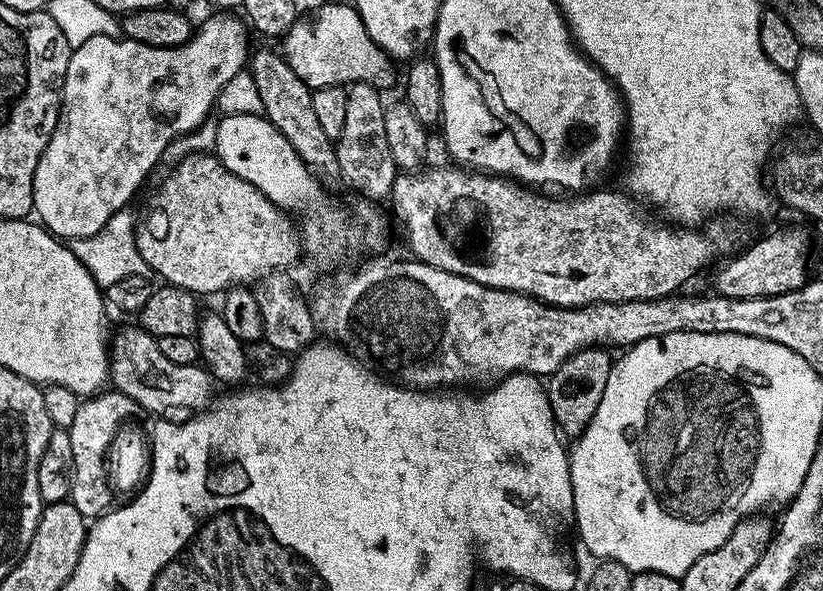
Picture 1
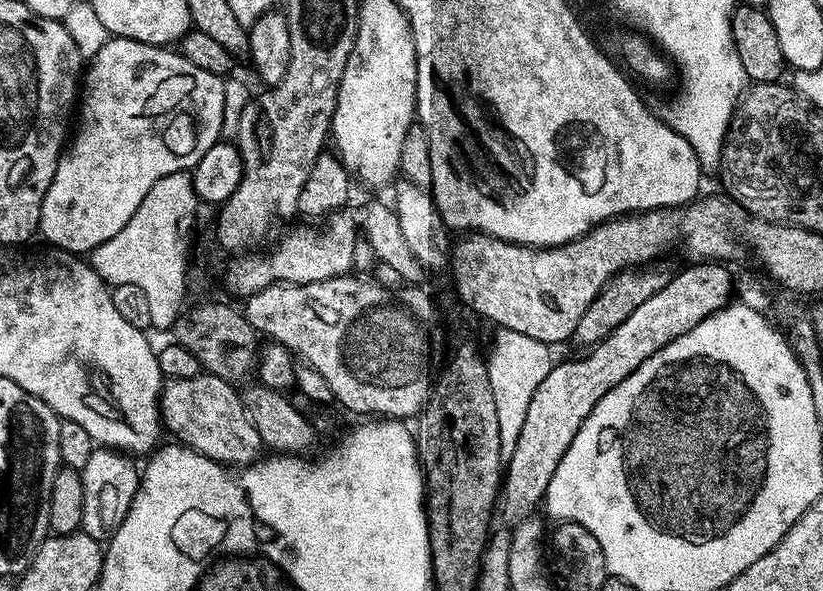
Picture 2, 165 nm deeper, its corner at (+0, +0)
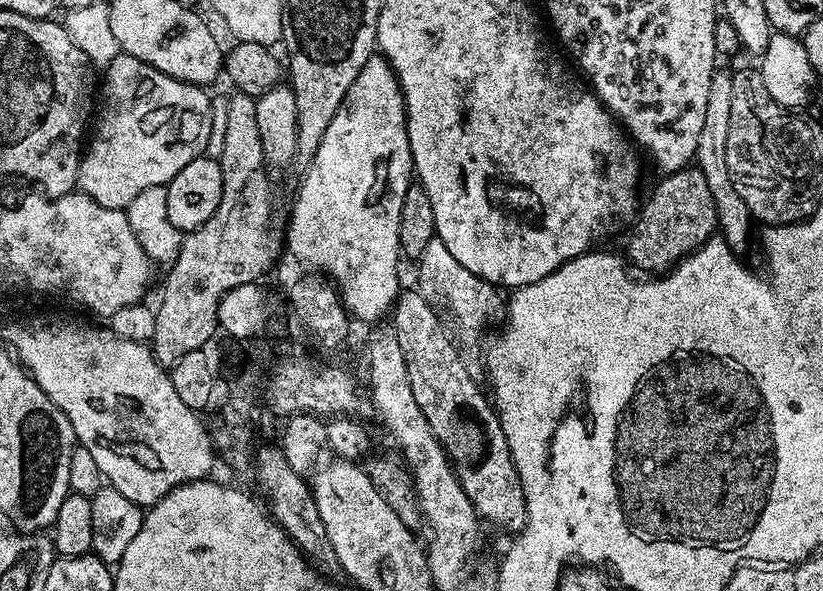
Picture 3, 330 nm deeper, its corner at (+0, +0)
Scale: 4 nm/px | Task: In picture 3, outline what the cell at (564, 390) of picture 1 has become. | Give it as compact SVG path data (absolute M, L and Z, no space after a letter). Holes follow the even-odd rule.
M680 168L660 179L664 180L657 182L648 201L639 205L631 225L632 233L628 236L627 263L637 264L644 274L663 274L675 268L685 256L692 255L713 239L717 231L714 197L710 195L706 174L702 174L700 168Z

